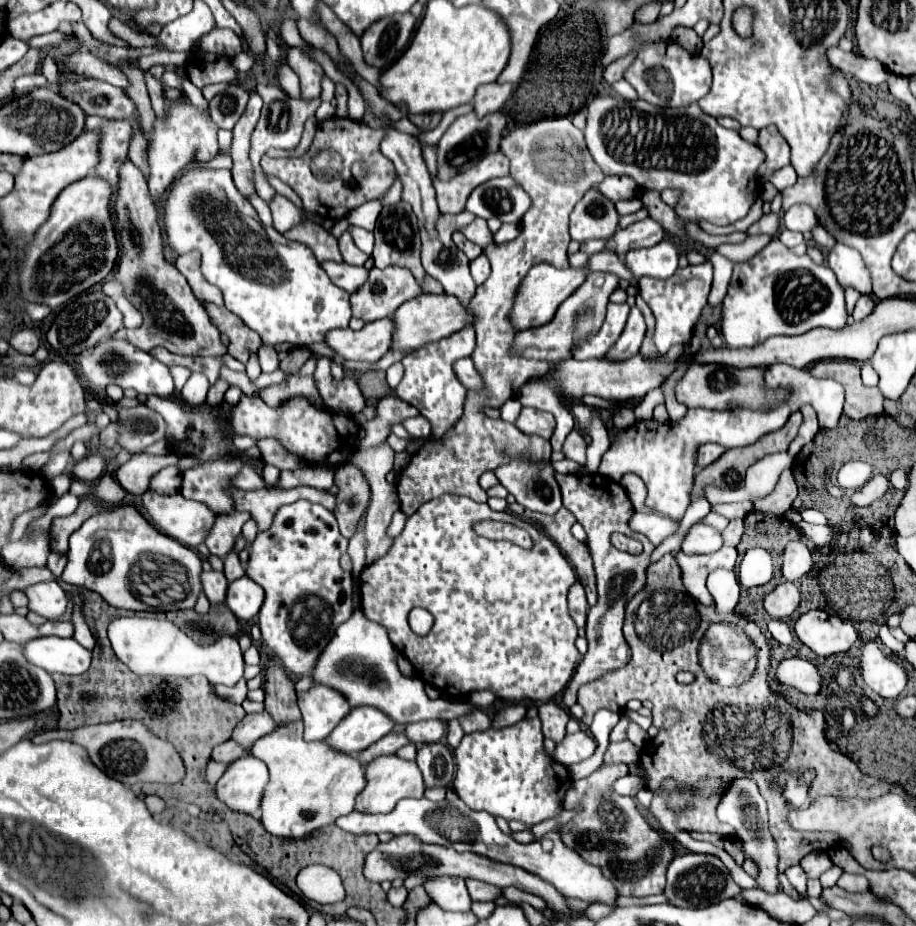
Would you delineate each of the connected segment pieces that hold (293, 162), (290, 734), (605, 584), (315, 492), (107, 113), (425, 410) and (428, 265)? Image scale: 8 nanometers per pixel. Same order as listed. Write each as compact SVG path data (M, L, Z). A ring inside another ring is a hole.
M331 117L317 125L315 139L309 147L309 151L299 159L271 159L263 155L261 167L267 175L273 175L281 179L285 185L293 187L293 191L301 197L303 209L315 215L321 215L323 219L335 221L347 217L347 213L371 199L379 199L385 195L385 191L393 185L395 167L389 159L385 159L379 153L379 143L383 139L381 129L367 127L361 121L353 121L347 117ZM319 153L325 153L323 159L323 175L329 175L329 181L323 177L317 177L313 173L313 159Z
M303 721L289 723L257 739L251 753L267 765L271 775L261 801L261 823L277 837L301 839L315 829L335 823L353 811L355 797L365 787L365 767L357 755L335 751L325 741L305 741Z
M577 473L577 475L555 475L563 493L563 507L567 507L577 523L583 525L585 533L587 533L587 547L589 553L593 557L593 565L595 565L595 573L597 573L597 591L599 591L599 601L595 607L589 609L587 615L587 641L589 641L589 649L585 653L585 657L581 659L581 663L577 665L565 693L563 693L563 703L567 707L577 703L577 689L583 683L589 683L593 679L597 679L599 675L603 675L605 671L611 671L615 667L623 667L629 659L629 647L627 641L621 633L623 627L623 617L625 617L625 605L629 599L633 599L647 583L647 569L651 565L651 553L653 553L653 543L639 533L633 533L629 529L629 519L635 513L633 505L625 493L625 489L615 483L615 481L595 481L595 479L605 479L599 473ZM613 531L631 535L635 539L639 539L643 543L643 553L641 555L629 555L625 551L619 551L611 545L609 537Z
M263 487L257 491L235 489L233 497L235 497L235 507L239 511L251 513L251 517L259 525L259 531L265 531L271 527L279 507L295 503L299 499L307 499L307 501L323 505L329 511L335 511L335 495L321 489L313 489L313 487L293 487L293 489Z
M79 79L75 87L61 87L61 95L79 103L87 115L99 115L111 121L137 117L135 103L127 93L99 79Z
M465 327L465 329L457 331L455 335L449 335L435 343L423 345L415 353L405 355L401 361L405 367L405 375L395 391L403 401L417 407L419 413L429 419L429 423L433 425L433 433L437 437L441 437L445 431L449 431L463 415L467 389L459 383L455 371L453 371L453 363L461 357L471 357L473 351L475 351L475 331L473 331L473 327Z
M463 211L463 213L459 213L459 215L441 215L441 217L437 219L437 223L435 223L435 225L437 225L437 227L435 227L435 229L437 229L437 237L429 237L429 235L427 235L427 229L423 227L423 223L419 225L419 229L421 229L421 241L423 241L421 261L423 261L423 267L425 267L427 275L431 275L433 279L437 279L437 281L443 285L445 293L455 295L463 305L469 305L471 297L475 295L475 283L473 283L471 273L469 273L469 261L467 261L465 255L457 249L457 245L451 241L451 235L453 235L453 231L457 231L459 227L467 225L471 219L473 219L473 215L469 215L467 211Z

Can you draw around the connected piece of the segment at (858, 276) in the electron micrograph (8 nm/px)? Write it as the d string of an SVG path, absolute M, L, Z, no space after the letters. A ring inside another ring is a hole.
M835 243L835 247L827 255L827 265L833 269L833 273L837 275L837 281L843 287L851 285L859 289L863 295L871 293L871 277L859 251L843 243Z

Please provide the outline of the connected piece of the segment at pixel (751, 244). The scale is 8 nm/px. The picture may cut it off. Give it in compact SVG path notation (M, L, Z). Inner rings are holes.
M757 235L757 237L747 237L739 245L719 245L717 251L721 255L725 255L731 263L743 263L743 261L749 261L751 257L755 257L769 241L771 241L769 235Z

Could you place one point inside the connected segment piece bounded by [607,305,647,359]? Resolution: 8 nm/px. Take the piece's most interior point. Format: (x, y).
(629, 343)

